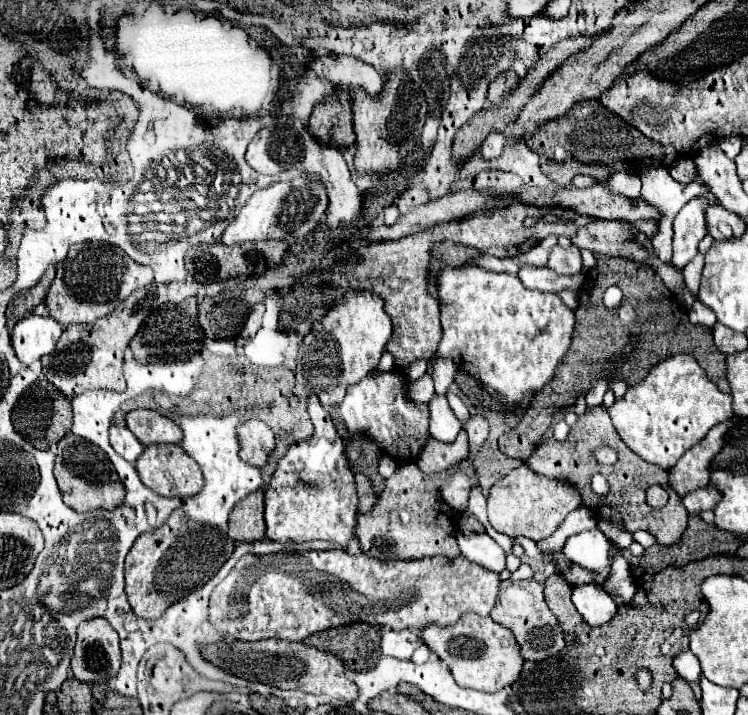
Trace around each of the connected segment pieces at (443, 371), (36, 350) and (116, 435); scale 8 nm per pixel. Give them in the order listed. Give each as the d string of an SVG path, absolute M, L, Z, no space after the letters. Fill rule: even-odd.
M436 359L432 365L432 379L434 379L434 387L436 393L446 393L448 385L452 385L454 381L454 373L456 373L456 365L450 359Z
M28 315L14 325L10 341L20 361L38 361L40 357L52 353L60 335L62 335L62 325L50 315L46 317Z
M120 425L110 427L110 445L114 451L118 451L130 463L136 463L138 455L144 449L140 445L140 441L126 427L120 427Z

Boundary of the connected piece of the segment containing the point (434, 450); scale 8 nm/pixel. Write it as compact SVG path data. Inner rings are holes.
M462 427L460 435L456 437L454 443L434 443L434 439L428 441L424 445L422 453L418 455L416 465L422 469L422 473L426 473L426 477L432 477L434 473L450 469L466 455L468 455L468 439L466 439L466 431Z

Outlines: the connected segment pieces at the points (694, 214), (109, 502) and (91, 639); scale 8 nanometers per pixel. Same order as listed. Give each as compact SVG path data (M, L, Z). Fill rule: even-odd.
M708 193L706 197L694 197L688 201L680 213L674 219L674 255L672 255L672 265L682 271L690 259L698 253L698 241L708 233L706 231L706 219L704 219L704 209L708 205L714 205L716 199Z
M72 433L58 441L54 477L58 481L58 489L62 493L64 503L78 513L88 513L94 509L114 509L124 501L126 495L124 485L120 483L114 465L110 463L106 453L90 441L80 439Z
M106 619L80 623L78 641L72 657L74 677L82 683L106 683L120 669L118 633Z

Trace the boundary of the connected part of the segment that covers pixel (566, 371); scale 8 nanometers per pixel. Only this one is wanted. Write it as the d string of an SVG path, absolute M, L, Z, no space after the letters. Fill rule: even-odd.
M596 255L596 267L586 273L586 281L582 283L582 289L578 291L578 309L576 309L576 327L572 333L572 343L562 361L558 363L558 369L552 377L552 381L532 399L528 411L524 413L522 421L516 429L504 433L500 437L500 449L506 457L514 457L520 461L526 461L530 453L536 449L542 435L550 429L552 417L560 409L568 409L576 403L580 393L588 393L588 389L598 381L602 367L606 365L608 357L622 351L622 347L630 341L630 335L638 335L640 343L614 373L614 377L620 377L628 381L628 385L638 385L648 371L662 359L678 353L688 353L698 359L702 369L708 373L708 377L718 385L722 393L730 393L730 385L726 381L726 357L716 349L712 341L712 331L700 325L688 323L688 313L678 305L674 297L670 297L668 287L662 283L662 279L648 267L638 265L630 259L620 257L606 257ZM616 285L622 289L624 297L620 301L618 309L608 309L602 303L602 295L606 287ZM620 309L634 309L636 317L630 323L624 323L628 319L622 319Z

